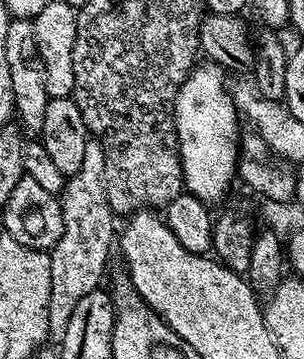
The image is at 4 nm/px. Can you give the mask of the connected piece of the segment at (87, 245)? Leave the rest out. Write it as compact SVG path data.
M90 141L86 145L86 154L78 173L67 176L62 192L62 237L53 245L50 252L50 305L48 306L48 335L63 340L66 325L70 325L70 313L74 313L74 305L86 297L86 293L94 293L101 286L104 279L104 265L108 261L108 254L114 251L114 231L112 235L112 219L114 212L108 203L108 184L104 182L106 161L104 150L98 141Z

